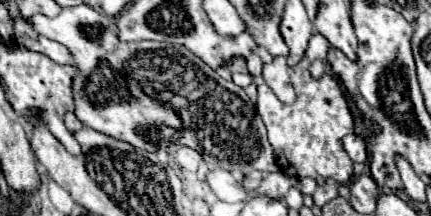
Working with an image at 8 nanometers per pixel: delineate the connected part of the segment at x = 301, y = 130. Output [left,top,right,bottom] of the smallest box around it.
[256,34,354,186]

